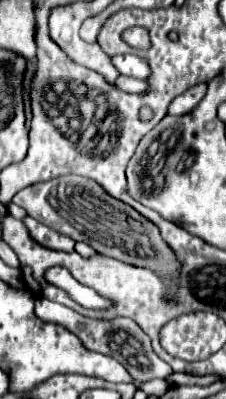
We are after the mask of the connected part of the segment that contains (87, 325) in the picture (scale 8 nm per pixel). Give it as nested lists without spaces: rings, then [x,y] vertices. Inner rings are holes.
[[[36,298],[36,314],[46,322],[64,324],[64,328],[68,328],[70,332],[74,332],[80,338],[80,342],[84,344],[86,350],[116,356],[116,360],[126,366],[126,370],[132,374],[132,378],[136,378],[140,382],[146,382],[152,378],[166,378],[168,374],[172,374],[172,368],[152,352],[150,338],[130,318],[116,318],[110,322],[92,320],[92,318],[86,318],[86,316],[82,316],[62,304],[56,304],[56,302],[50,302],[44,298]]]

